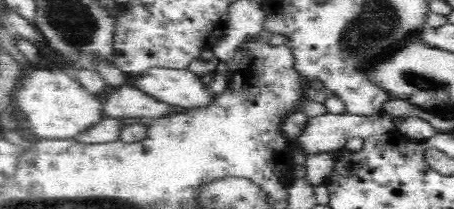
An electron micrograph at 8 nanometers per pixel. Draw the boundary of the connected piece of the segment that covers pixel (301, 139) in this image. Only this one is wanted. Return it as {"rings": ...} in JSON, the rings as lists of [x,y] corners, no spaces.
{"rings":[[[322,114],[315,117],[307,117],[307,121],[303,123],[301,133],[295,139],[289,141],[289,152],[301,151],[307,156],[318,156],[343,148],[349,137],[371,137],[373,135],[384,134],[387,137],[394,135],[394,127],[391,119],[385,115],[373,116],[366,118],[363,116],[354,116],[345,114]]]}

